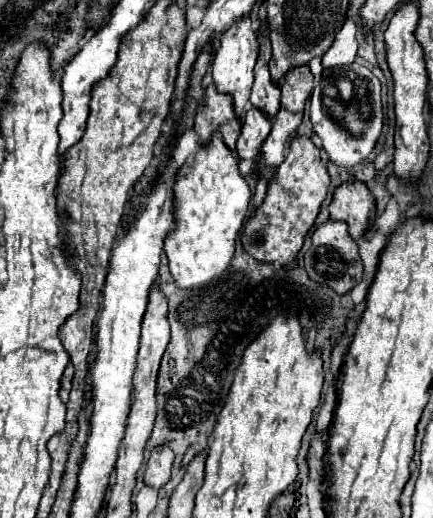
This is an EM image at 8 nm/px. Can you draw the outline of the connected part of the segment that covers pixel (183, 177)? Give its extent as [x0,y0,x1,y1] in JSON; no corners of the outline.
[164,134,250,288]

